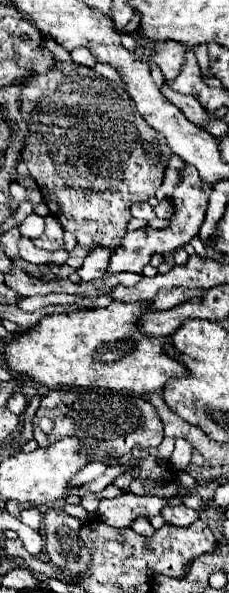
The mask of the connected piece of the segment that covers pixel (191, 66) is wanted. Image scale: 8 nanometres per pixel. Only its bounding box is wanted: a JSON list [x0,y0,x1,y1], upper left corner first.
[169,48,201,94]

